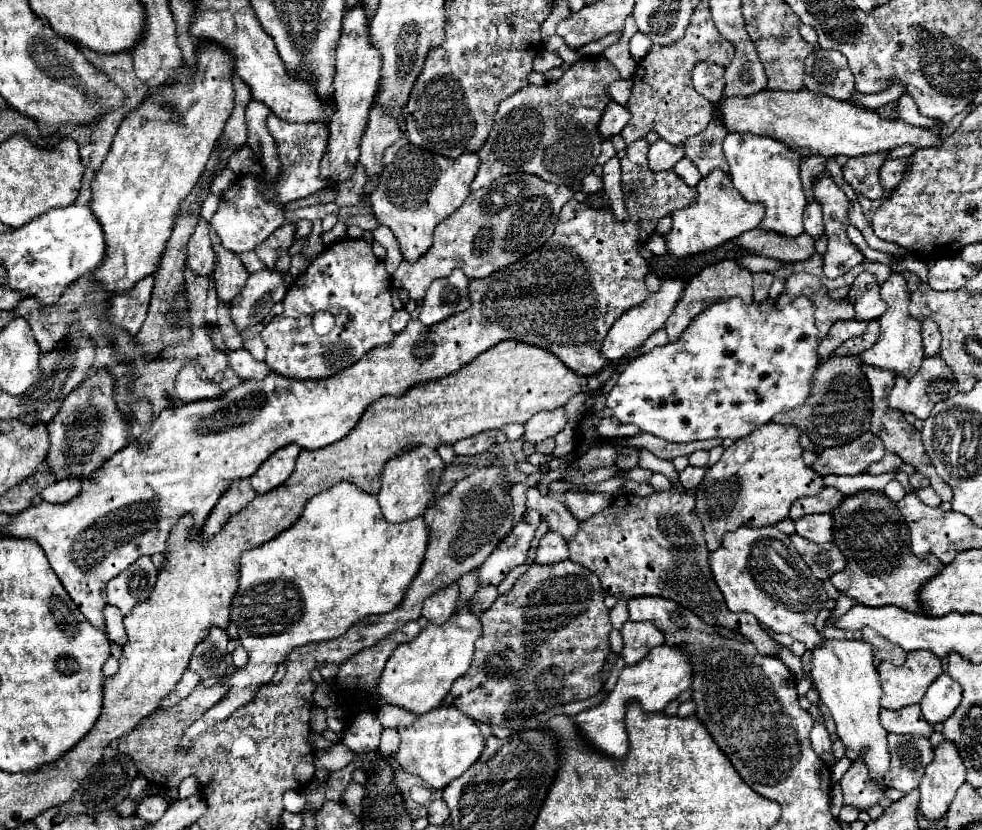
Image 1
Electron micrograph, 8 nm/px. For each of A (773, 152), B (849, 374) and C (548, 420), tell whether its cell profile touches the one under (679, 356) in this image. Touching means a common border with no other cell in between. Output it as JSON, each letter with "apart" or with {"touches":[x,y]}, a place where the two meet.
{"A":"apart","B":{"touches":[804,400]},"C":"apart"}

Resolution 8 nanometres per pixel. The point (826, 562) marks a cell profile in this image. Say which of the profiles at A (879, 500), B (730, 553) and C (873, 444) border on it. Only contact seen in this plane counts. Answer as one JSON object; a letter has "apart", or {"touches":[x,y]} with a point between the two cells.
{"A":{"touches":[844,558]},"B":{"touches":[804,560]},"C":"apart"}

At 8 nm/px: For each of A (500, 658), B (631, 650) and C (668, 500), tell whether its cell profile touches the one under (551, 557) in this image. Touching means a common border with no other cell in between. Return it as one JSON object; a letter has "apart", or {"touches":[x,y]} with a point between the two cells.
{"A":{"touches":[551,563]},"B":"apart","C":{"touches":[567,548]}}

